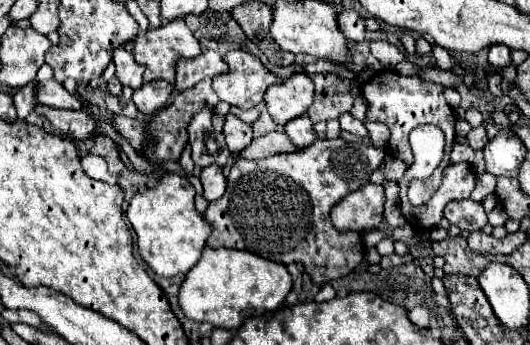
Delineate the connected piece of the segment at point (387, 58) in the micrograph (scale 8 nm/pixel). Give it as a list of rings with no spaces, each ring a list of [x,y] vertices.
[[[371,41],[369,49],[371,49],[371,55],[377,57],[383,63],[383,67],[387,67],[387,69],[393,69],[397,63],[401,63],[405,59],[405,55],[387,41]]]

